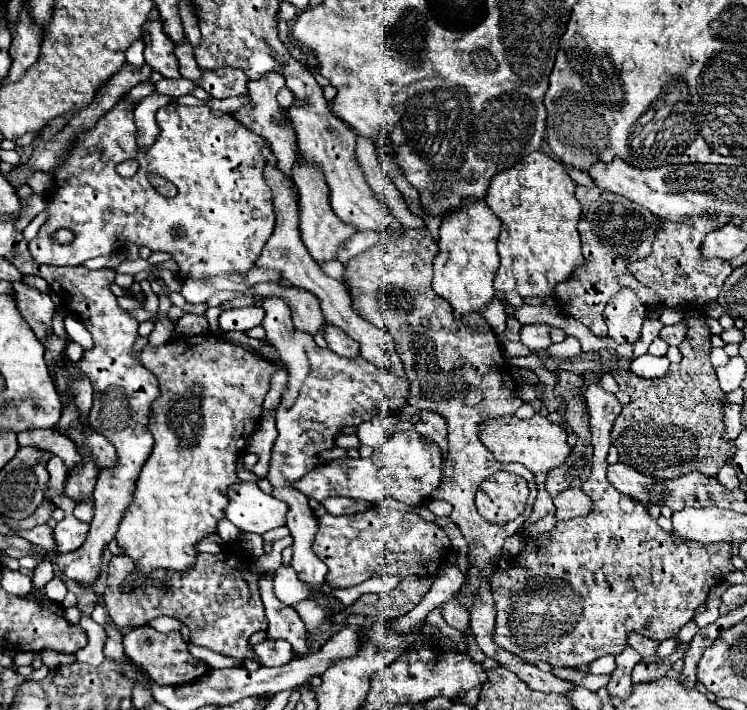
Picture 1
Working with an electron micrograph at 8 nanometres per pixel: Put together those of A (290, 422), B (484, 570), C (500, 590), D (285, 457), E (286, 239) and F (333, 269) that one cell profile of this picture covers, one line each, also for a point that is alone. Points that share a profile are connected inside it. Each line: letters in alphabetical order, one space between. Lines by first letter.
A D
B
C
E
F

